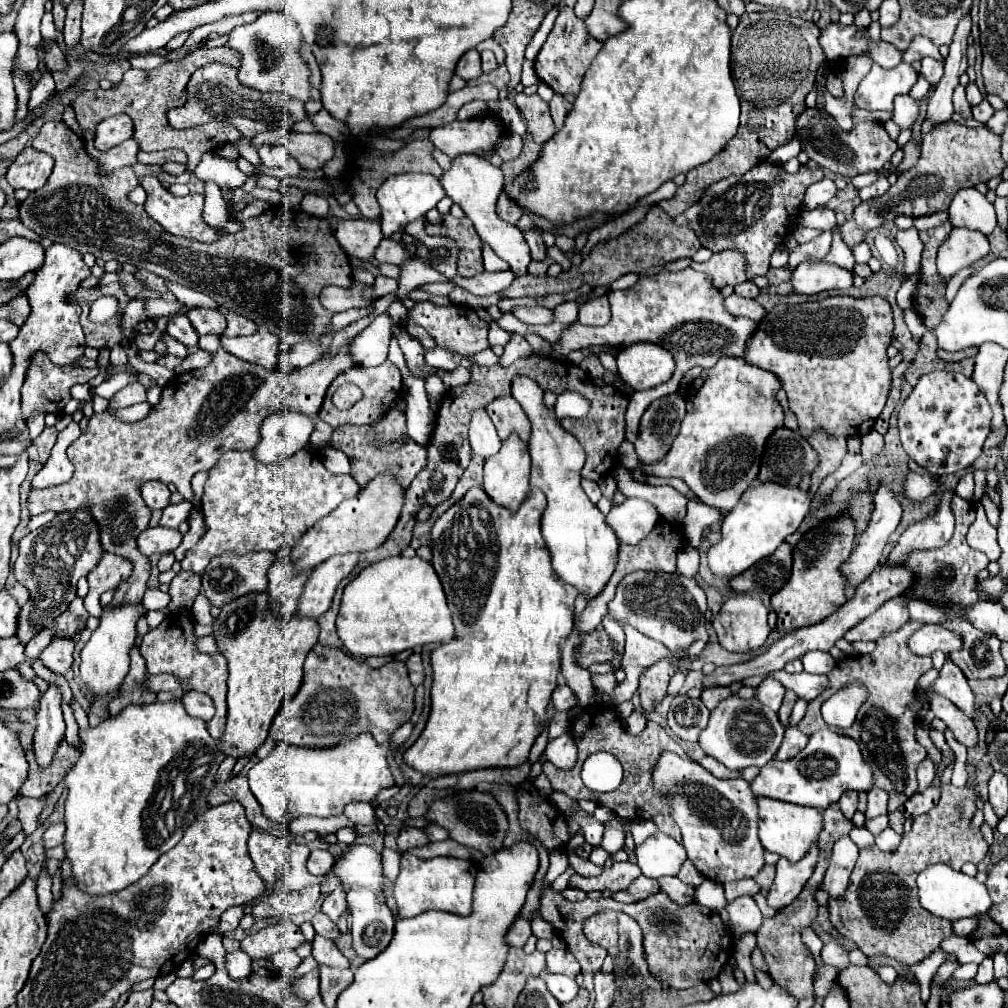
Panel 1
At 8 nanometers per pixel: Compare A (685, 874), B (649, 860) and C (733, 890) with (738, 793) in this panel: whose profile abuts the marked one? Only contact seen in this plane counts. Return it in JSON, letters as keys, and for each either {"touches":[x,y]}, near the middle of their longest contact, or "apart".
{"A":{"touches":[697,868]},"B":{"touches":[685,849]},"C":{"touches":[738,879]}}

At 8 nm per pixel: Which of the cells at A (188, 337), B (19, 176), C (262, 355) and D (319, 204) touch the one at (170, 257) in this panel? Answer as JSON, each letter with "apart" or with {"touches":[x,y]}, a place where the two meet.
{"A":"apart","B":{"touches":[50,171]},"C":{"touches":[270,332]},"D":{"touches":[311,214]}}

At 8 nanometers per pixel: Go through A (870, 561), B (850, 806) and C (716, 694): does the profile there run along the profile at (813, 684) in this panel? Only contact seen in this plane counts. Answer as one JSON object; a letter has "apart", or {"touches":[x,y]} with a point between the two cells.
{"A":"apart","B":"apart","C":"apart"}

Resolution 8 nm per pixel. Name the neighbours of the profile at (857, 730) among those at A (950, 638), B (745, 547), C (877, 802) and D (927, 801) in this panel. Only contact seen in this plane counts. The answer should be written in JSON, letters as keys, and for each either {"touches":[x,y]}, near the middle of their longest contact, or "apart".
{"A":{"touches":[909,644]},"B":"apart","C":{"touches":[887,795]},"D":{"touches":[906,801]}}

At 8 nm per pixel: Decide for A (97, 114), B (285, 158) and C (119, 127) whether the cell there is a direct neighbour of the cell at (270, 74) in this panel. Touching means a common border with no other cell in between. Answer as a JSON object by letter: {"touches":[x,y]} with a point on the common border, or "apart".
{"A":{"touches":[239,53]},"B":"apart","C":"apart"}

